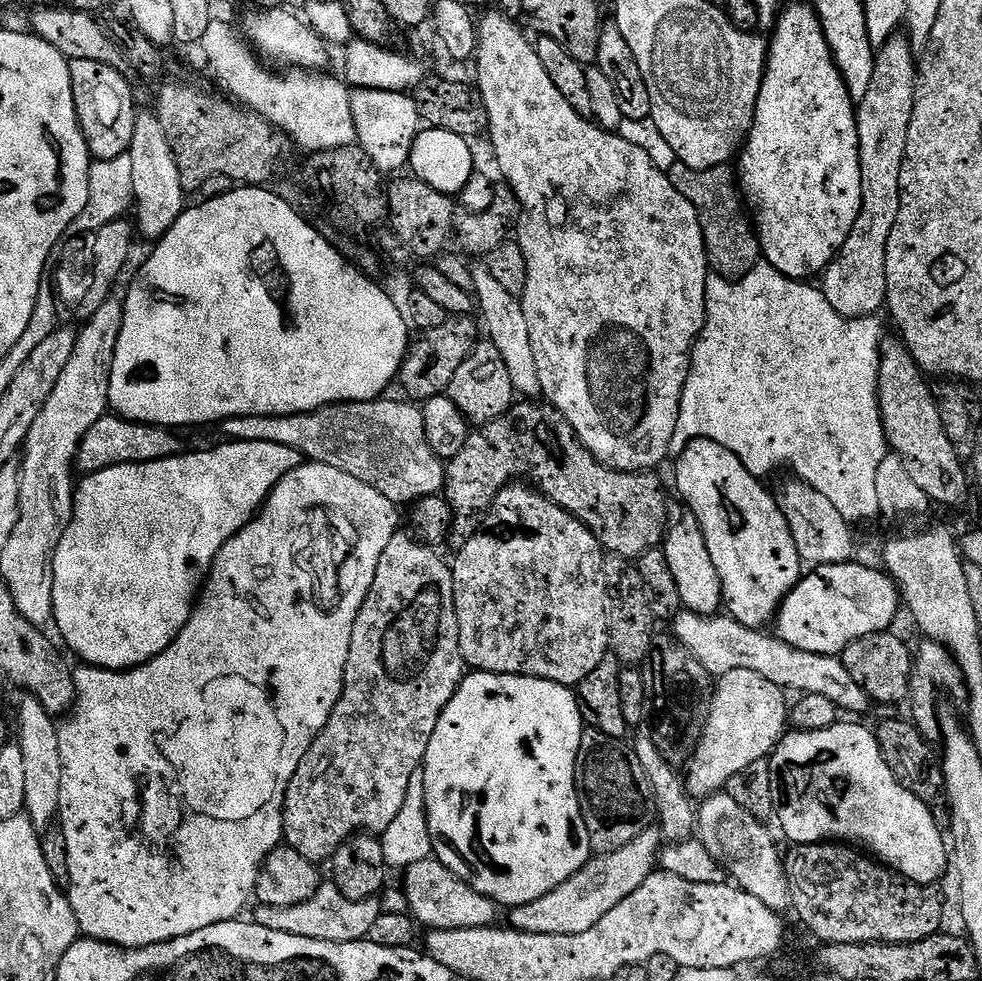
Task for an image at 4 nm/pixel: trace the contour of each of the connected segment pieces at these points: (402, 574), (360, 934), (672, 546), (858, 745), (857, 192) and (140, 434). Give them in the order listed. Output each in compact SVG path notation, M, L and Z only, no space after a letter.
M404 530L398 531L392 537L390 544L382 553L378 562L377 577L369 590L365 605L362 606L358 618L354 622L354 634L350 638L350 658L346 658L346 670L344 671L344 685L342 694L338 698L338 706L330 714L324 729L314 738L310 750L306 750L306 758L298 766L294 778L290 778L290 786L284 795L284 839L283 843L289 848L298 850L302 858L306 858L311 864L320 866L331 861L332 855L341 848L351 836L357 834L381 834L387 830L390 824L397 818L402 804L406 801L407 790L410 785L410 776L414 770L422 767L426 758L426 746L430 746L430 738L434 734L434 726L438 726L438 718L442 710L454 698L461 680L466 675L466 665L460 653L460 631L458 630L458 614L454 602L454 578L449 561L439 556L435 547L421 542L415 535L407 536Z
M331 882L321 883L314 898L298 906L260 904L257 909L254 923L258 926L266 926L266 930L278 930L282 934L298 934L298 938L314 938L318 942L335 944L349 944L367 938L370 934L370 926L378 922L382 911L379 899L351 900Z
M673 511L667 532L664 533L662 545L666 554L666 562L674 574L674 582L678 585L680 603L685 609L699 616L714 616L721 611L724 595L722 594L722 578L718 578L718 570L710 559L710 550L706 546L706 538L702 534L700 524L691 512Z
M837 722L826 730L813 732L792 730L777 744L768 760L774 820L780 823L781 830L792 839L793 845L847 842L867 850L884 867L907 880L935 885L947 868L949 871L950 848L945 833L932 817L932 809L896 781L890 766L886 766L882 758L876 733L871 727L844 723Z
M792 4L781 11L776 27L771 29L770 43L768 44L768 65L764 67L764 77L760 83L758 94L758 106L754 114L752 129L748 132L748 139L742 145L739 153L740 168L738 167L738 183L740 191L754 216L754 227L760 238L760 250L763 259L770 266L774 266L779 272L791 278L791 280L807 281L808 276L819 277L828 263L834 260L842 250L846 238L850 238L850 230L854 230L854 222L862 210L862 166L860 165L860 143L858 142L858 126L856 125L857 105L848 92L846 82L836 65L836 59L832 56L830 46L826 42L824 28L820 25L820 19L816 16L815 7L808 4Z
M105 414L86 430L86 438L82 438L80 449L76 455L76 468L81 473L106 470L110 466L123 464L141 464L165 460L171 456L181 455L186 445L179 440L177 433L171 428L159 428L156 424L140 424L136 420L126 420L123 416Z

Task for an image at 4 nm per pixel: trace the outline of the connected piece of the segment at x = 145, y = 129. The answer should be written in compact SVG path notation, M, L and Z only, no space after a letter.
M137 111L134 138L126 154L130 158L134 173L135 227L139 235L141 232L149 242L161 240L184 212L186 193L180 184L178 162L174 158L170 142L166 142L166 130L162 130L162 122L155 111Z

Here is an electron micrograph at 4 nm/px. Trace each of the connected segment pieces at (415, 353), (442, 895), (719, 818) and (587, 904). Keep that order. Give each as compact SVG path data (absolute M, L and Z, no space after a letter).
M453 316L438 330L421 332L411 341L408 355L404 357L404 365L400 368L398 384L409 392L411 399L423 402L443 396L448 391L450 382L454 382L454 373L478 343L478 324L472 316Z
M429 858L416 862L403 873L402 887L408 899L408 911L417 925L431 930L466 930L490 928L497 923L498 905L478 894L462 878L458 878L442 861Z
M727 791L707 797L698 808L698 839L706 846L706 850L710 850L710 854L714 854L721 868L734 881L735 887L741 888L746 894L754 894L754 898L758 898L758 902L766 902L770 910L784 914L790 908L788 879L784 873L782 852L776 849L776 844L772 841L771 834L768 833L768 826L765 821L759 820L754 814L742 810L742 806L738 806L738 802L734 802L734 798L729 796Z
M653 826L642 830L634 842L626 842L622 850L614 850L610 854L593 855L592 859L574 874L562 886L550 890L550 894L542 894L542 898L534 898L534 902L526 902L522 906L511 909L507 913L507 923L514 930L526 934L583 934L595 926L609 910L614 910L618 902L630 898L646 878L657 871L662 851L662 833L659 827Z

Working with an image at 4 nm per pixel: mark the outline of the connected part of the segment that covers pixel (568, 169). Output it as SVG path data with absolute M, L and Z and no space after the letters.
M488 12L484 17L481 15L478 31L480 45L476 48L474 60L475 83L486 102L487 135L492 136L496 164L504 175L501 176L503 183L514 190L520 203L520 219L514 229L514 240L522 254L526 254L528 281L522 303L526 322L530 326L530 347L534 349L543 399L560 411L586 450L590 450L590 454L594 454L594 458L598 458L598 462L607 468L641 474L659 469L659 464L669 459L670 438L674 438L674 426L678 426L682 390L692 365L692 345L700 337L706 318L706 282L710 265L698 214L692 203L672 185L667 171L656 168L654 162L650 162L650 154L646 154L646 150L634 146L634 142L626 142L626 138L617 133L607 132L591 119L578 114L578 110L562 98L562 90L554 86L550 74L546 74L538 59L533 41L524 37L523 30L510 17L500 12Z

